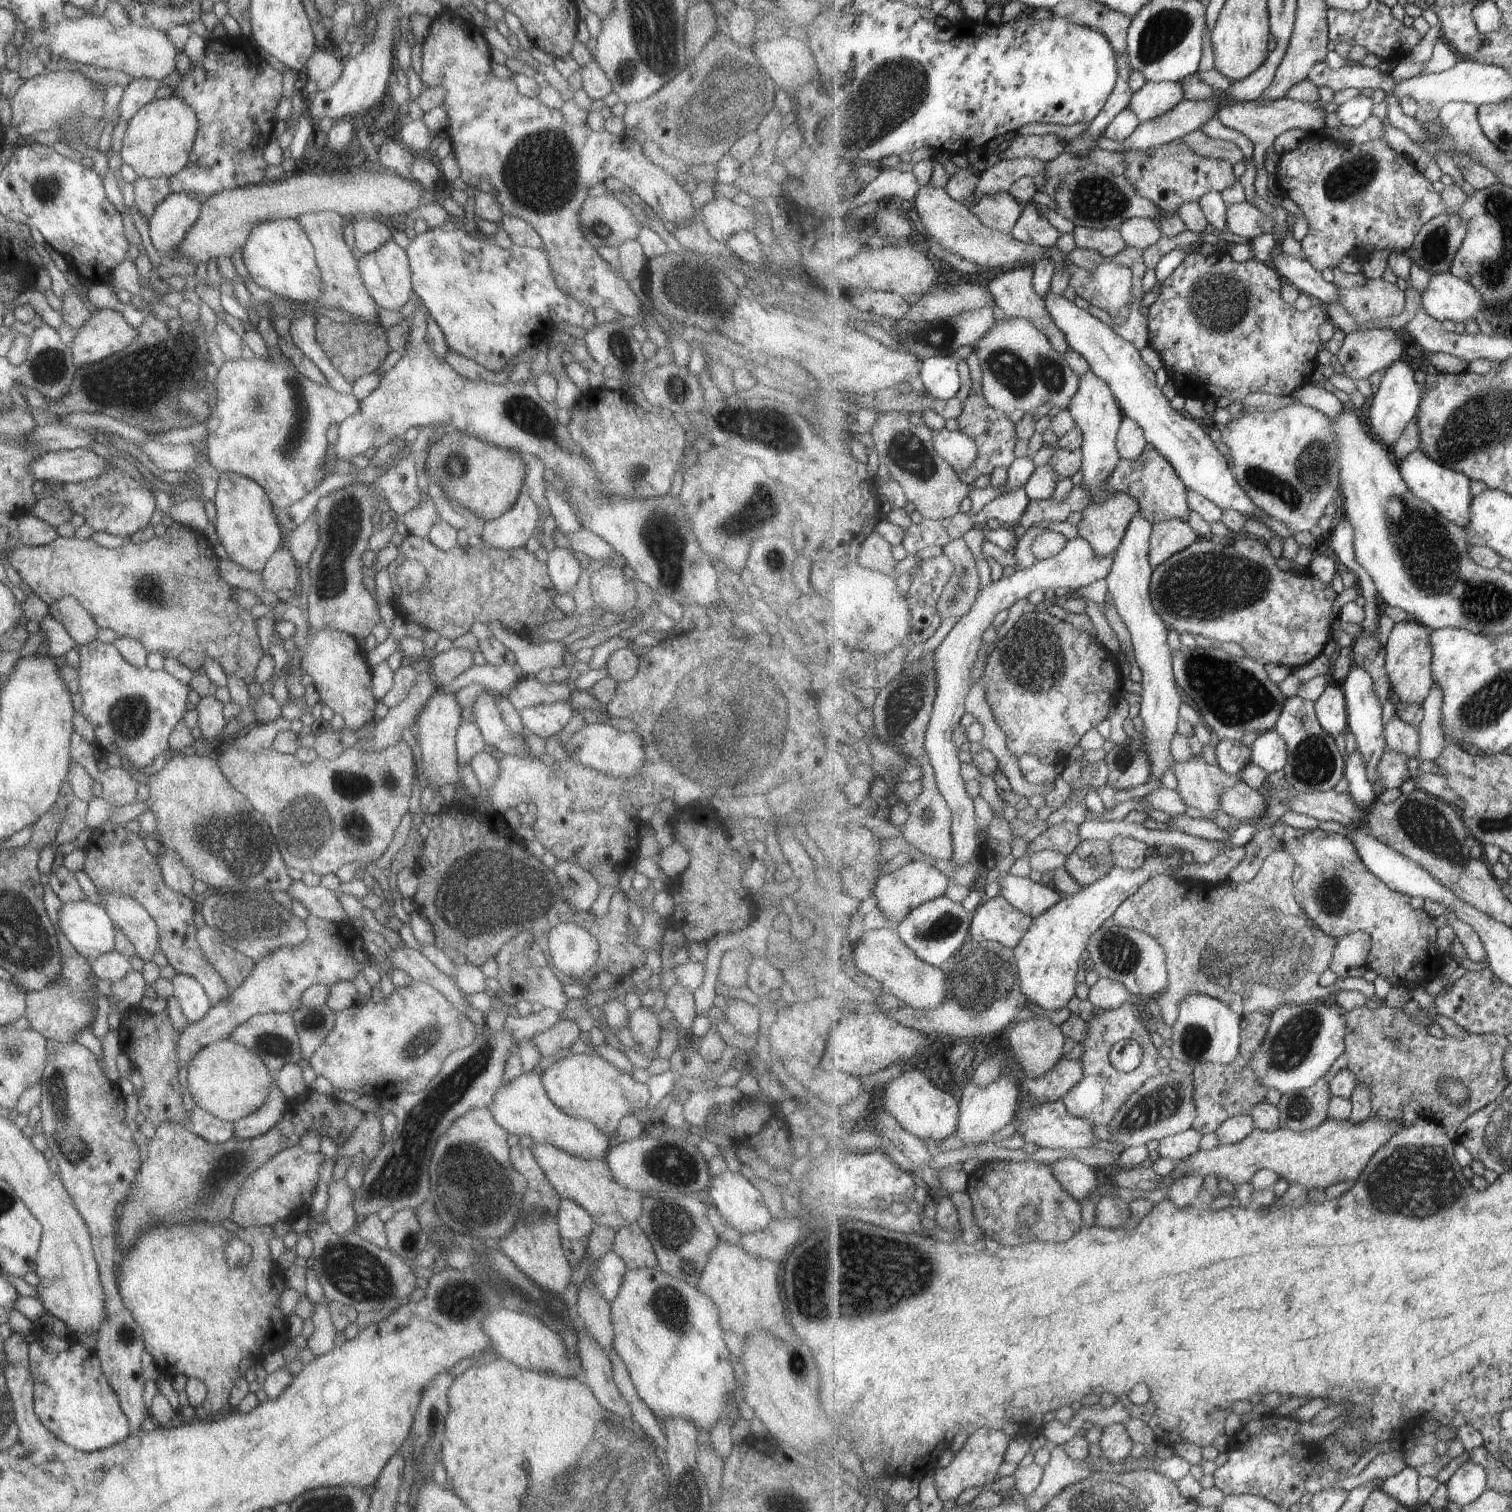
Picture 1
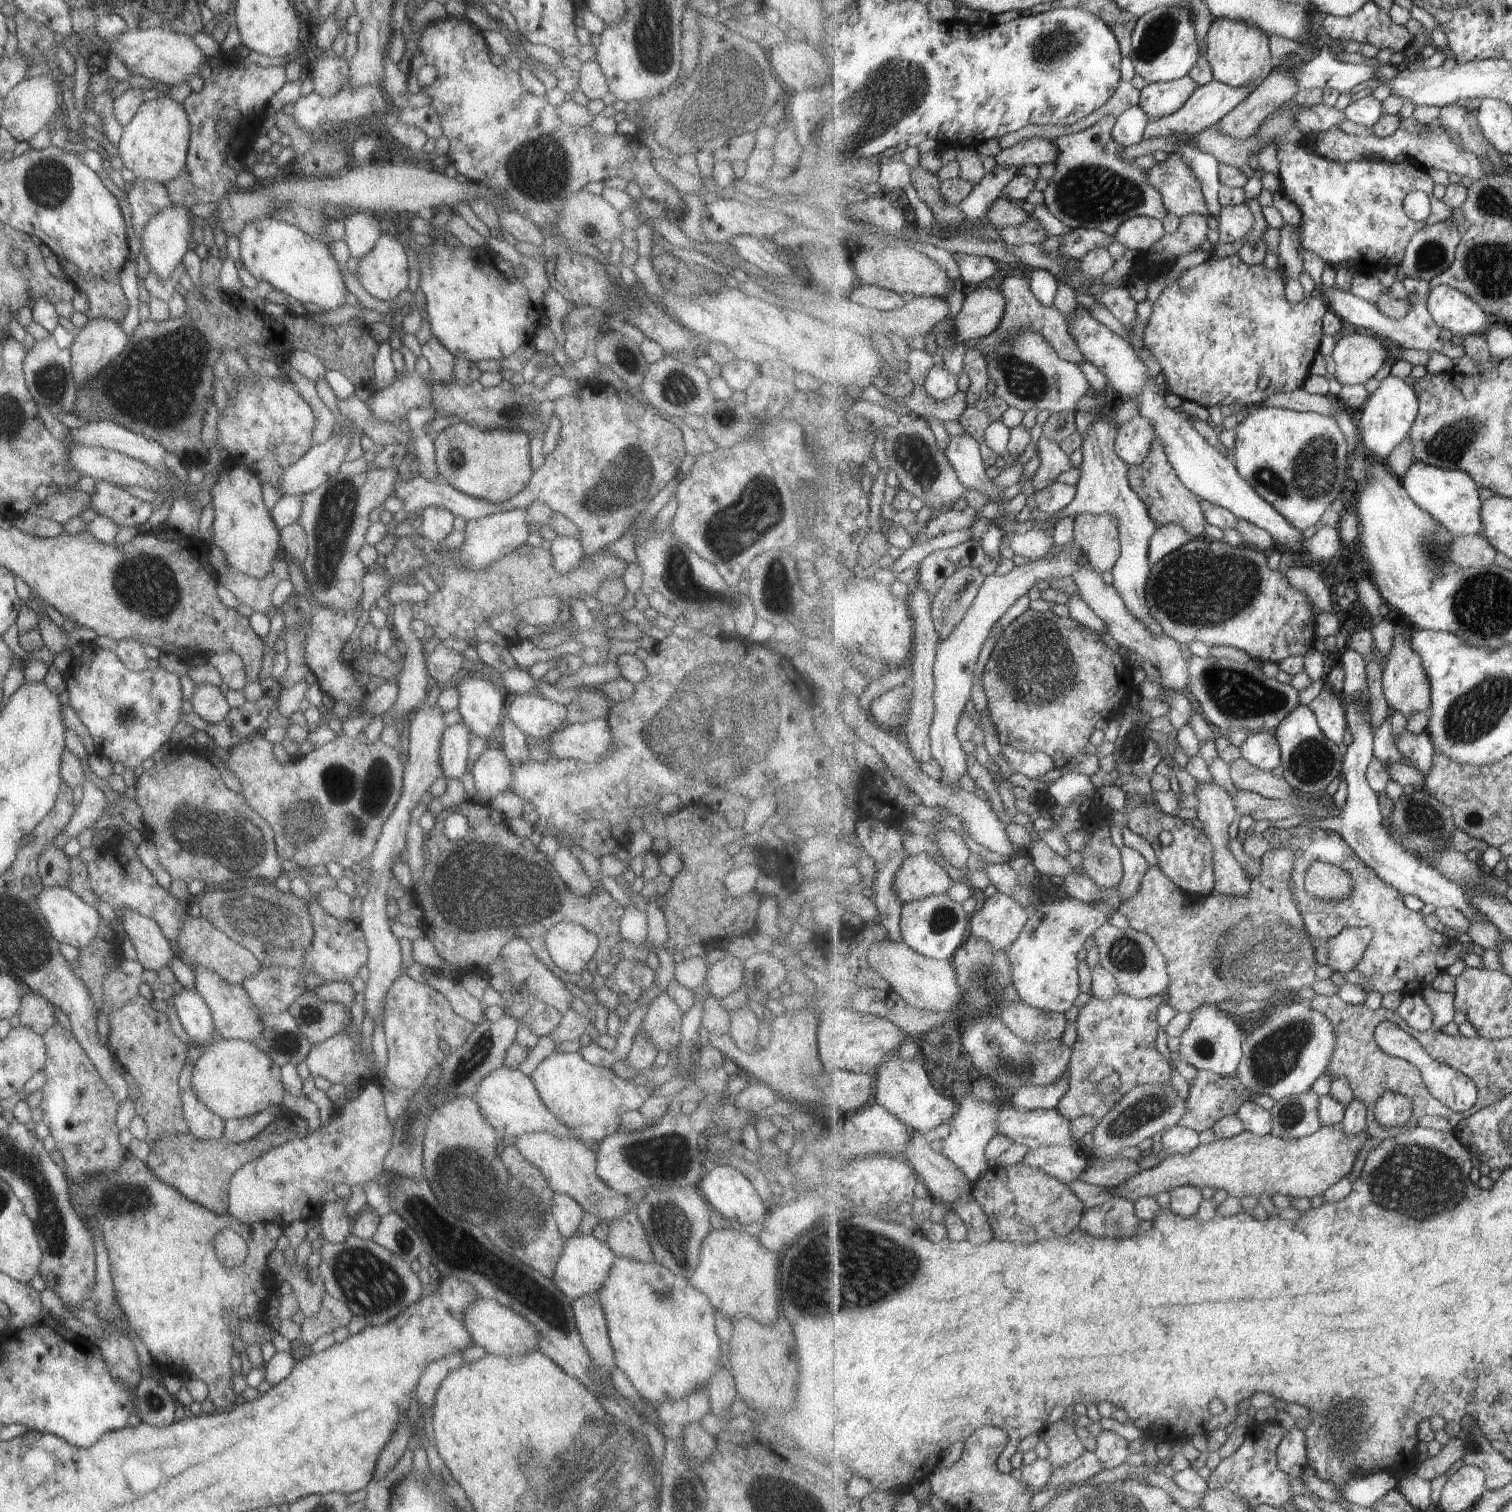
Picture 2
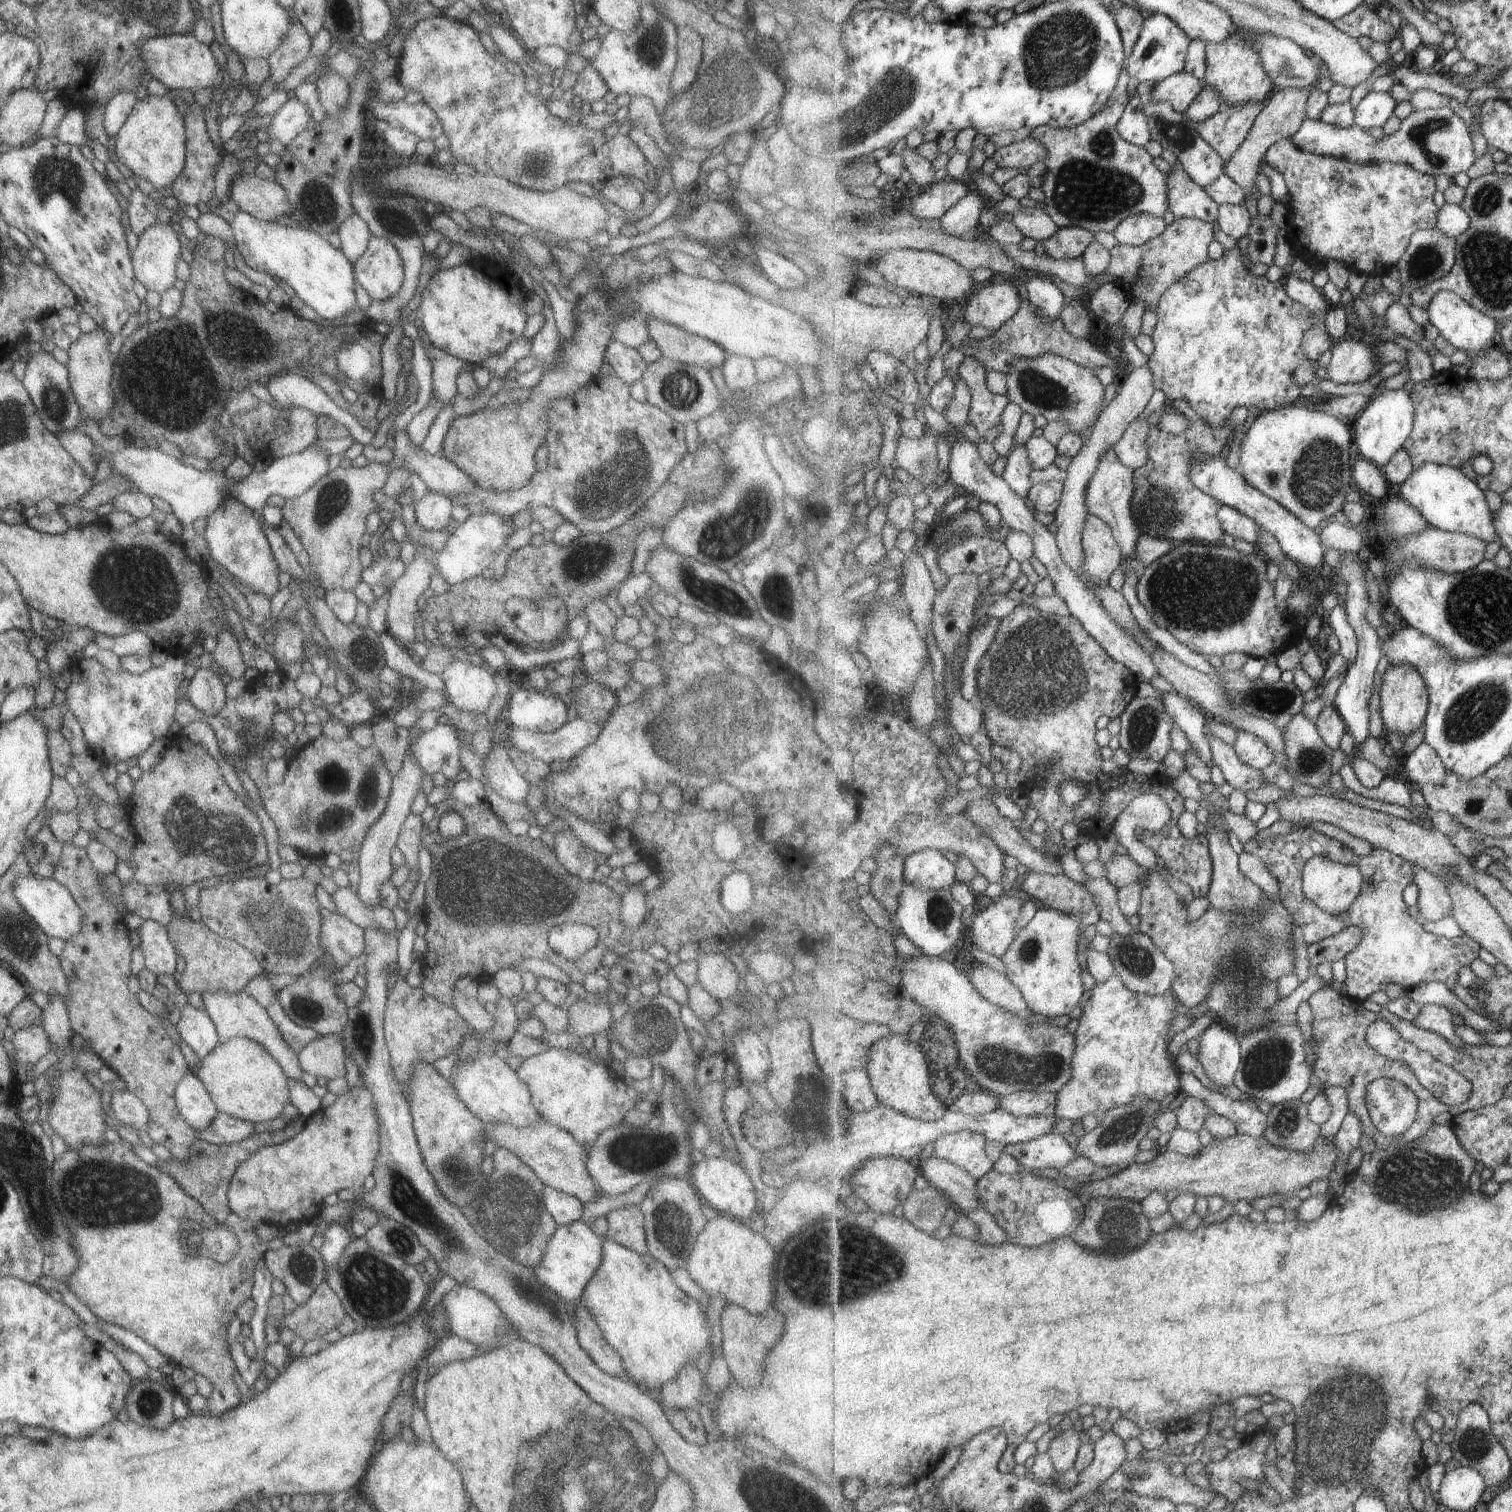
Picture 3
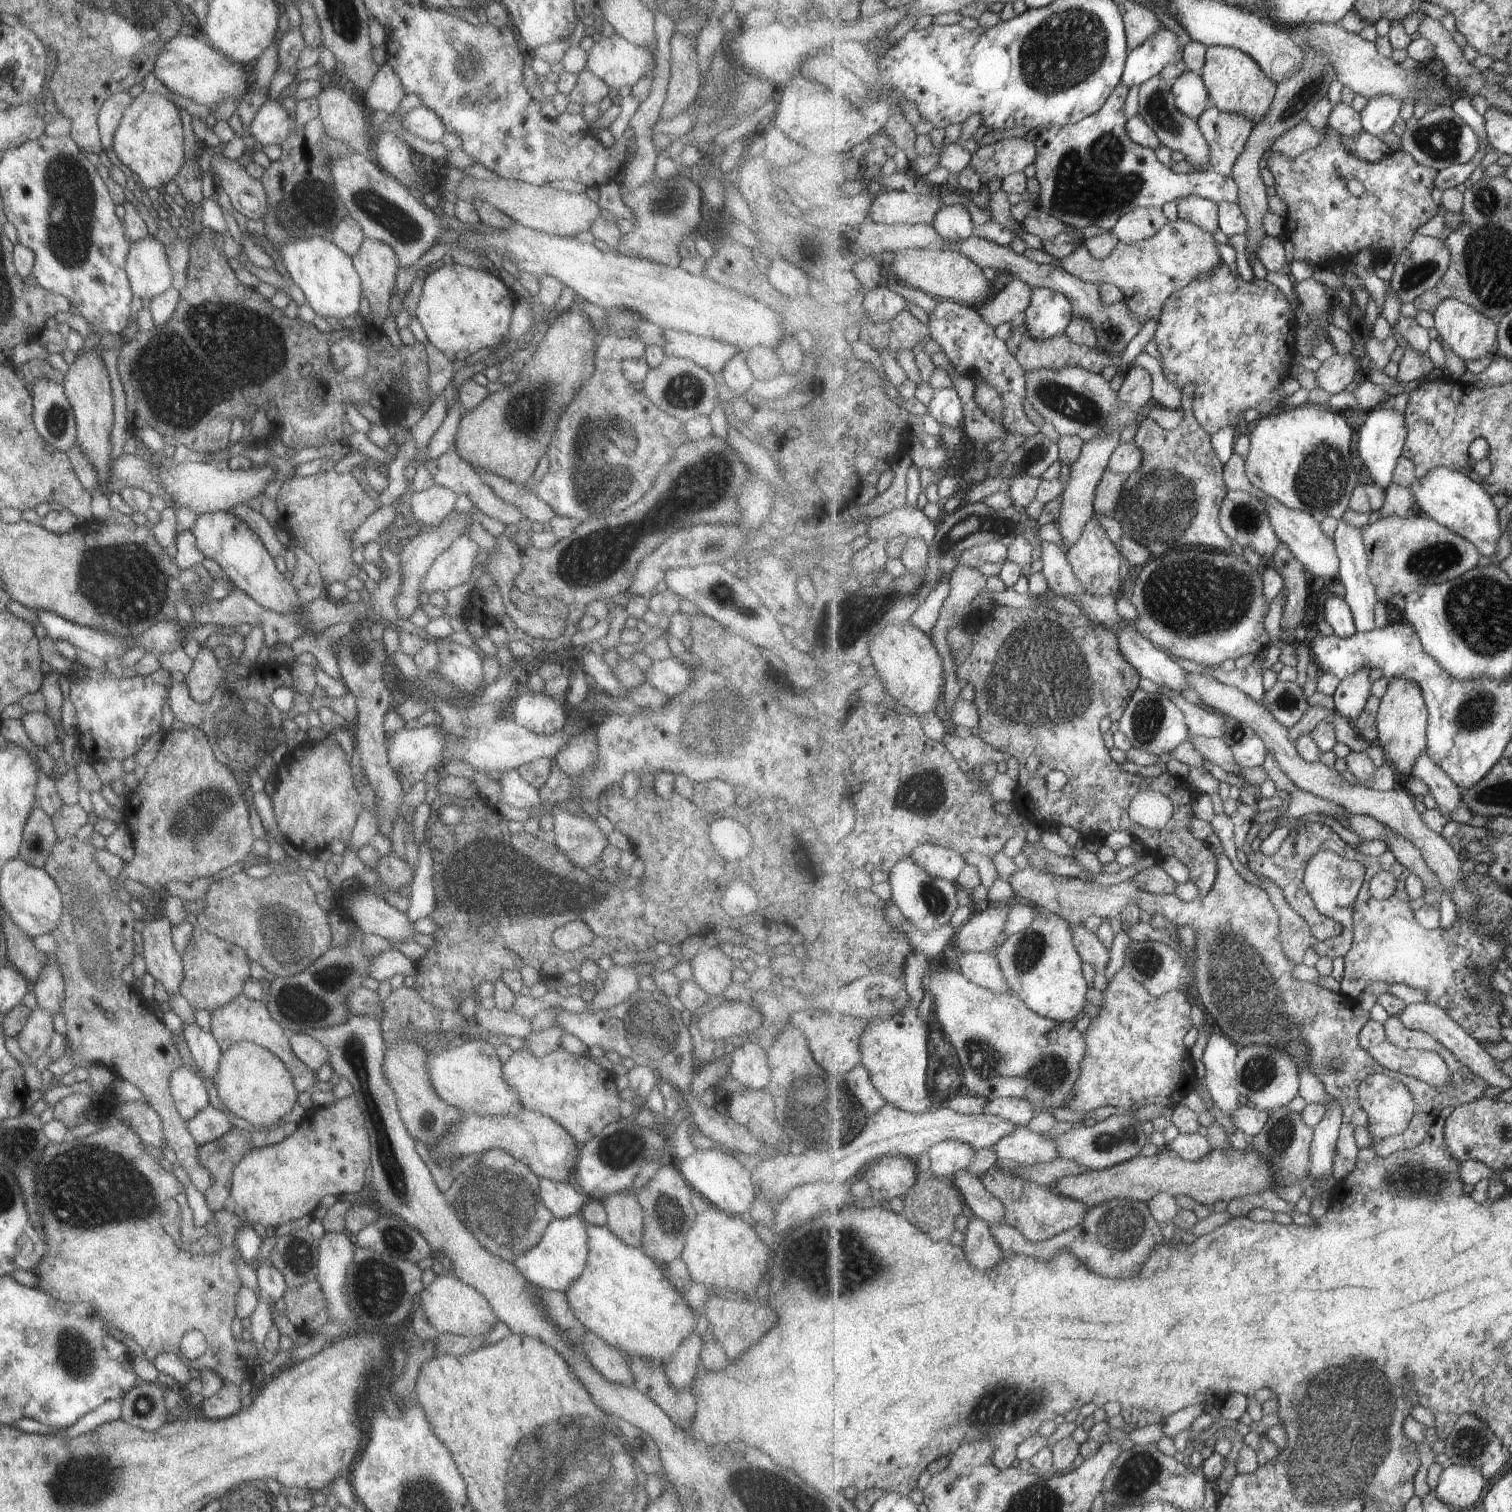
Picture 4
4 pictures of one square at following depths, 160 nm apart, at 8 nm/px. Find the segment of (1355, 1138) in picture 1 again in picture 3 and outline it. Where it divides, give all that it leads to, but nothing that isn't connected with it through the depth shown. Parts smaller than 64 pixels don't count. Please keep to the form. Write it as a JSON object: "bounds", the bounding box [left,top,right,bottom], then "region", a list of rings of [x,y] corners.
{"bounds":[1077,1133,1339,1203],"region":[[[1238,1133],[1226,1139],[1214,1139],[1196,1155],[1182,1155],[1166,1150],[1148,1163],[1133,1163],[1119,1174],[1082,1185],[1077,1192],[1086,1201],[1092,1198],[1118,1198],[1142,1202],[1155,1191],[1165,1194],[1169,1190],[1191,1193],[1198,1196],[1218,1194],[1230,1203],[1247,1202],[1259,1196],[1280,1194],[1290,1197],[1299,1188],[1309,1186],[1321,1178],[1331,1179],[1336,1175],[1339,1147],[1333,1137],[1321,1137],[1317,1145],[1308,1151],[1296,1151],[1274,1145],[1265,1135],[1252,1137]]]}

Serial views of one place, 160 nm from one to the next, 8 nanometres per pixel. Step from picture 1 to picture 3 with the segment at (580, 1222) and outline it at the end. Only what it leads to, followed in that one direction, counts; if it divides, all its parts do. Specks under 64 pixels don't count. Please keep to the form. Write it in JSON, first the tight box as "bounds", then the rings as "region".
{"bounds":[542,1186,585,1227],"region":[[[543,1186],[542,1203],[557,1227],[585,1218],[580,1200],[551,1187]]]}

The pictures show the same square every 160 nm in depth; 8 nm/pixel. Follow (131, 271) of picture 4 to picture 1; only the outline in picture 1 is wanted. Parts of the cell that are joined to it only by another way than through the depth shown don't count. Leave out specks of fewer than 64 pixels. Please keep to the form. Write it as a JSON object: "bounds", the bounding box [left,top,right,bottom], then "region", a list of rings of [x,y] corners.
{"bounds":[147,193,200,260],"region":[[[169,193],[147,217],[148,235],[162,260],[176,249],[200,213],[200,202],[189,193]]]}

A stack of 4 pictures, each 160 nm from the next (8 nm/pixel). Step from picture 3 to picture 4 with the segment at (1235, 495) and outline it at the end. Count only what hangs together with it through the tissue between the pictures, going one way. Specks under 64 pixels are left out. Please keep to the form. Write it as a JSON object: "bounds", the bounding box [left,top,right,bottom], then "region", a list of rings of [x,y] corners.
{"bounds":[1261,496,1341,581],"region":[[[1266,496],[1261,500],[1265,503],[1273,530],[1275,530],[1277,536],[1279,536],[1285,544],[1290,546],[1290,549],[1299,559],[1299,562],[1302,562],[1303,566],[1305,566],[1313,576],[1321,576],[1321,578],[1326,581],[1337,580],[1339,567],[1341,566],[1338,548],[1333,538],[1329,538],[1329,536],[1321,530],[1320,522],[1307,512],[1285,506],[1275,497]]]}

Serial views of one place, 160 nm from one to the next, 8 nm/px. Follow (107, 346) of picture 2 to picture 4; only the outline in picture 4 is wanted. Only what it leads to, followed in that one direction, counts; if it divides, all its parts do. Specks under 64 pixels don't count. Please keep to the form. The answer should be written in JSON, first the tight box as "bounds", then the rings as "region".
{"bounds":[60,349,113,485],"region":[[[92,349],[79,350],[74,361],[68,365],[66,373],[60,382],[70,404],[74,418],[76,437],[74,442],[81,449],[85,458],[97,471],[98,484],[104,485],[110,469],[109,432],[113,424],[113,399],[109,389],[109,377],[100,356]]]}

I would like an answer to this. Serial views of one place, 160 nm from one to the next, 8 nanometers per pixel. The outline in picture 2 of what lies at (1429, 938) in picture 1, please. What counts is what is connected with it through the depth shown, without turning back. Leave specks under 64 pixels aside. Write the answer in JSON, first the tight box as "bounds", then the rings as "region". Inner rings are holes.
{"bounds":[1244,826,1471,992],"region":[[[1297,826],[1290,829],[1271,827],[1265,832],[1251,834],[1244,840],[1244,849],[1251,861],[1258,863],[1267,851],[1290,848],[1296,854],[1290,886],[1298,909],[1304,916],[1309,934],[1316,942],[1326,942],[1347,928],[1371,927],[1374,939],[1356,968],[1371,983],[1366,992],[1423,992],[1439,974],[1445,973],[1451,964],[1463,958],[1471,950],[1471,943],[1460,943],[1437,929],[1425,924],[1426,914],[1411,911],[1404,905],[1400,890],[1389,886],[1382,878],[1376,878],[1362,858],[1346,843],[1342,834],[1332,830]],[[1314,862],[1325,862],[1347,871],[1355,882],[1354,893],[1344,899],[1322,899],[1307,890],[1308,870]]]}

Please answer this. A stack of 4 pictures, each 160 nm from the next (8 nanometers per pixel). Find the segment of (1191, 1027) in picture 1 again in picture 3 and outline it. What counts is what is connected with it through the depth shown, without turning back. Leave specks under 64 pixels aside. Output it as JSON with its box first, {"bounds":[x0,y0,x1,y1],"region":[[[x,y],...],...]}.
{"bounds":[1198,1021,1242,1086],"region":[[[1217,1021],[1207,1024],[1198,1038],[1198,1060],[1215,1086],[1234,1084],[1242,1062],[1240,1036]]]}

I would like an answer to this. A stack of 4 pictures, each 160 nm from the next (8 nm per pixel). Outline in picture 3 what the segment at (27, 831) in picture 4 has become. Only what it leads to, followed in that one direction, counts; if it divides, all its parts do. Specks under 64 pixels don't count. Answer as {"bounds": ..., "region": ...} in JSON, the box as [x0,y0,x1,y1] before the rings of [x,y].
{"bounds":[22,823,62,878],"region":[[[43,823],[39,832],[22,849],[31,874],[41,878],[51,877],[62,846],[62,842],[51,834],[48,825]]]}

